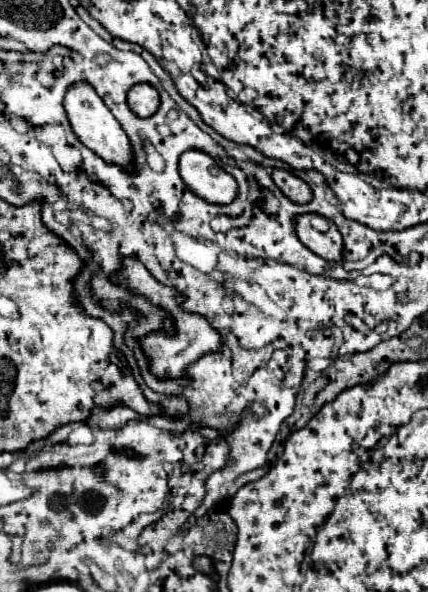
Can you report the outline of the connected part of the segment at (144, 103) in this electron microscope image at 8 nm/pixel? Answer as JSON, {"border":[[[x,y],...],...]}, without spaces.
{"border":[[[139,83],[129,89],[127,103],[137,117],[151,117],[159,109],[159,93],[155,87]]]}

